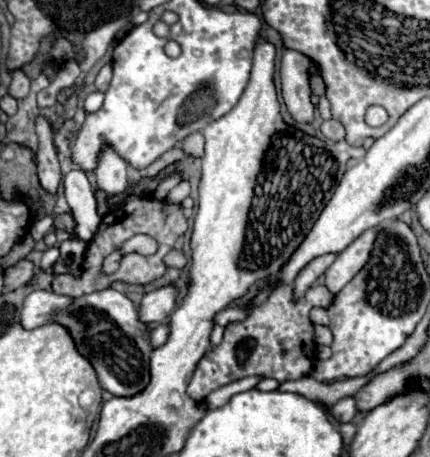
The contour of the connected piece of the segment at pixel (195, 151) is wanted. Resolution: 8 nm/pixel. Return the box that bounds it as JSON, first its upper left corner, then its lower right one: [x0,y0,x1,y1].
[178,131,204,157]

